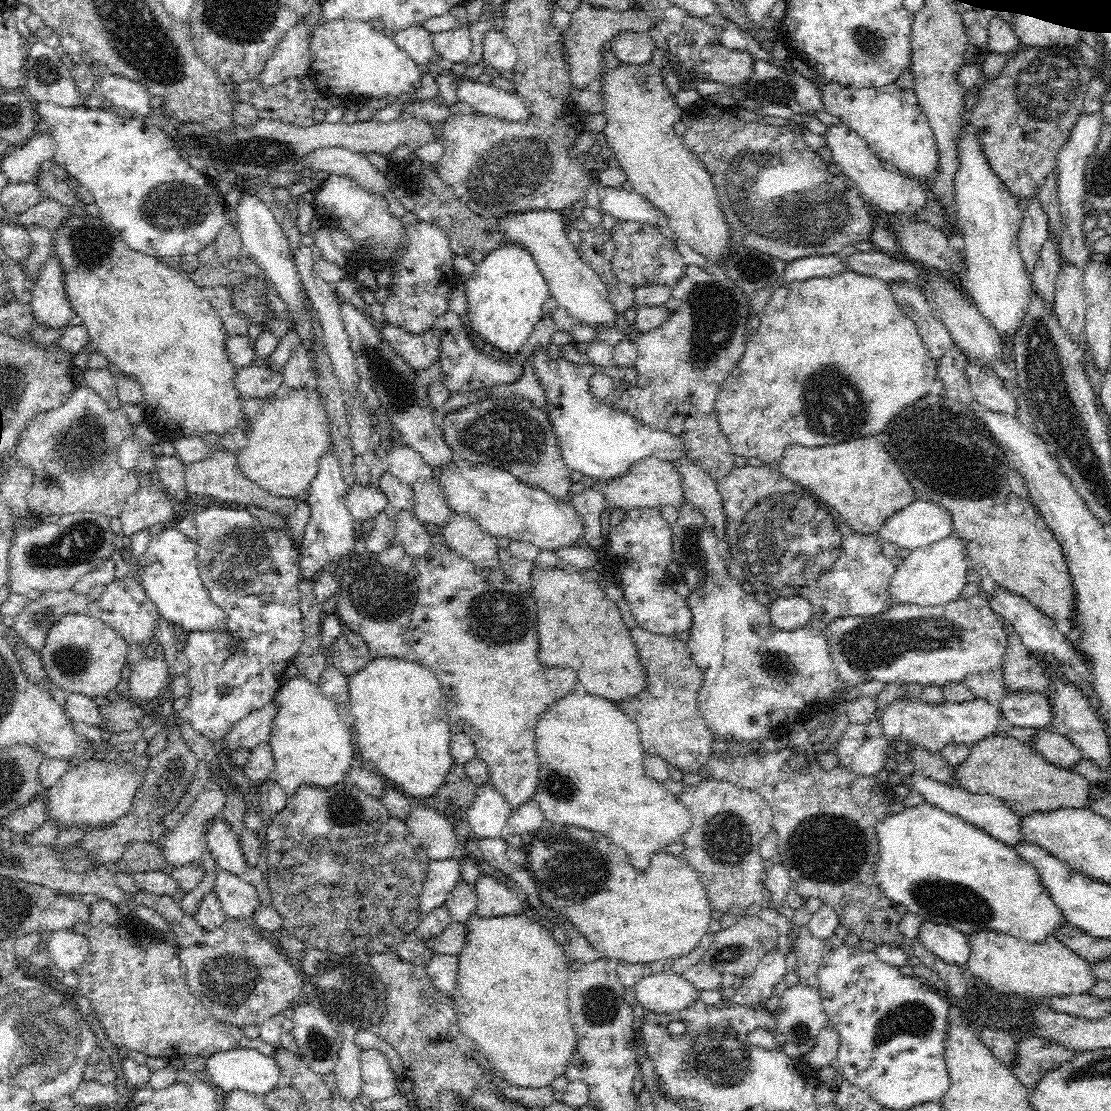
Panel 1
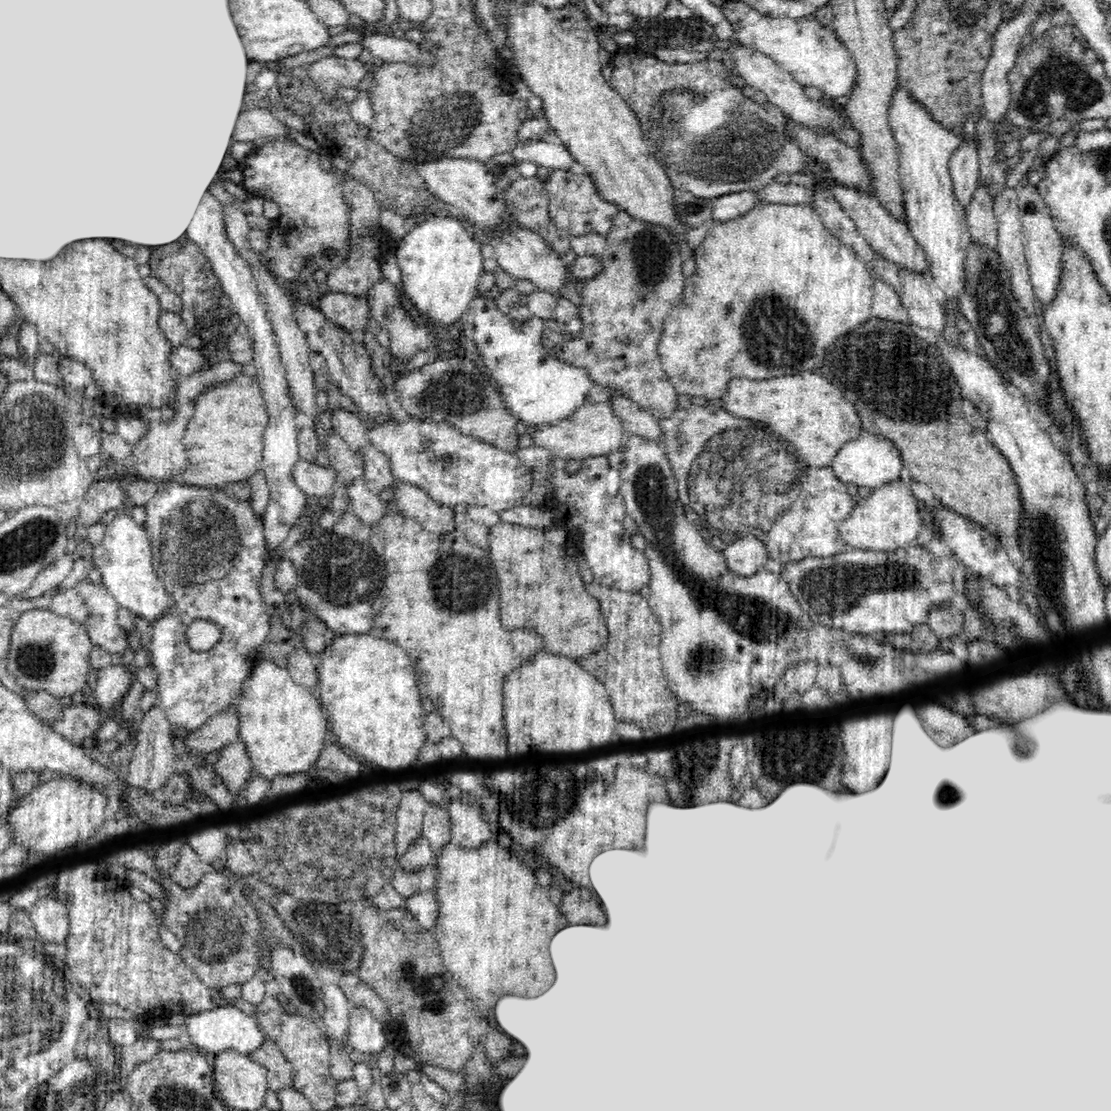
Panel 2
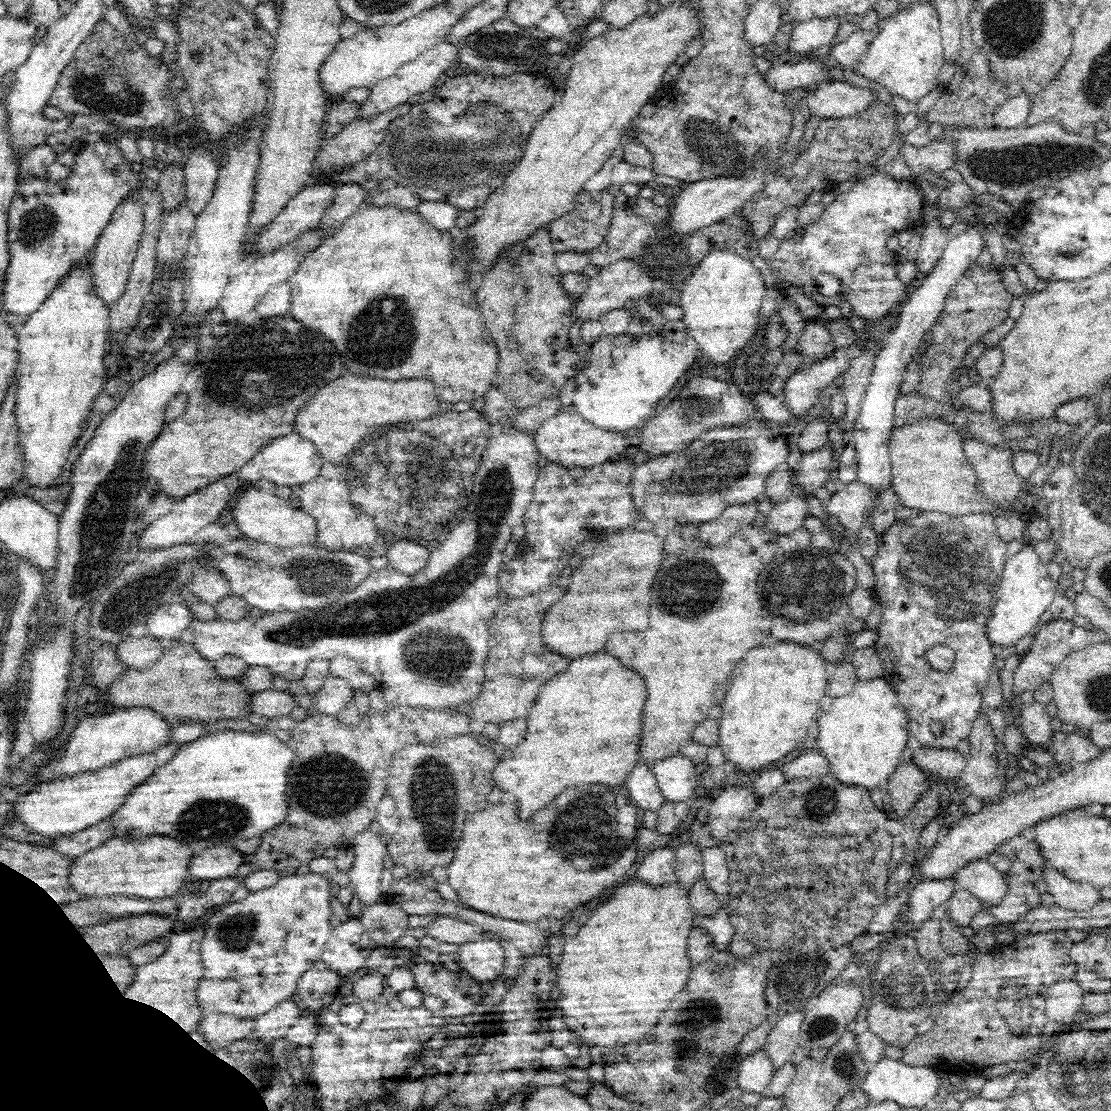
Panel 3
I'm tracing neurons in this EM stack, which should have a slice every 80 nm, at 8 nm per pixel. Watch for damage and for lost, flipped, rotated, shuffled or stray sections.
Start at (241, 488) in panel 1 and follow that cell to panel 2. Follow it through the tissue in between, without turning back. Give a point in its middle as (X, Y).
(160, 455)

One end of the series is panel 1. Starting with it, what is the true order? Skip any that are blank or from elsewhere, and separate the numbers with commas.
1, 2, 3

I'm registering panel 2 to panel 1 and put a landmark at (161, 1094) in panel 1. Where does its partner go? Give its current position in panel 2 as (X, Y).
(154, 1059)

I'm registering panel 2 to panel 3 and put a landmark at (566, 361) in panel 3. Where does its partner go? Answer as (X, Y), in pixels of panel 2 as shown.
(589, 346)

